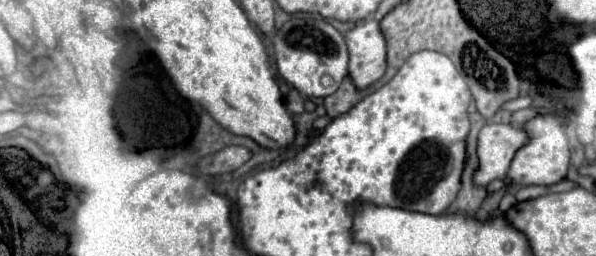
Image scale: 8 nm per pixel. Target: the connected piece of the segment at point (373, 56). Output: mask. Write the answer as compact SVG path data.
M370 19L346 33L350 51L350 79L356 89L366 89L386 71L386 41L378 21Z

